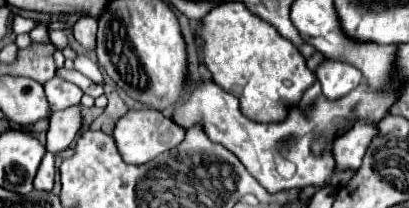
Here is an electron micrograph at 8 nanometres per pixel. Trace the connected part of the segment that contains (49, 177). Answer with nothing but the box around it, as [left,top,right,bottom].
[34,152,54,190]

